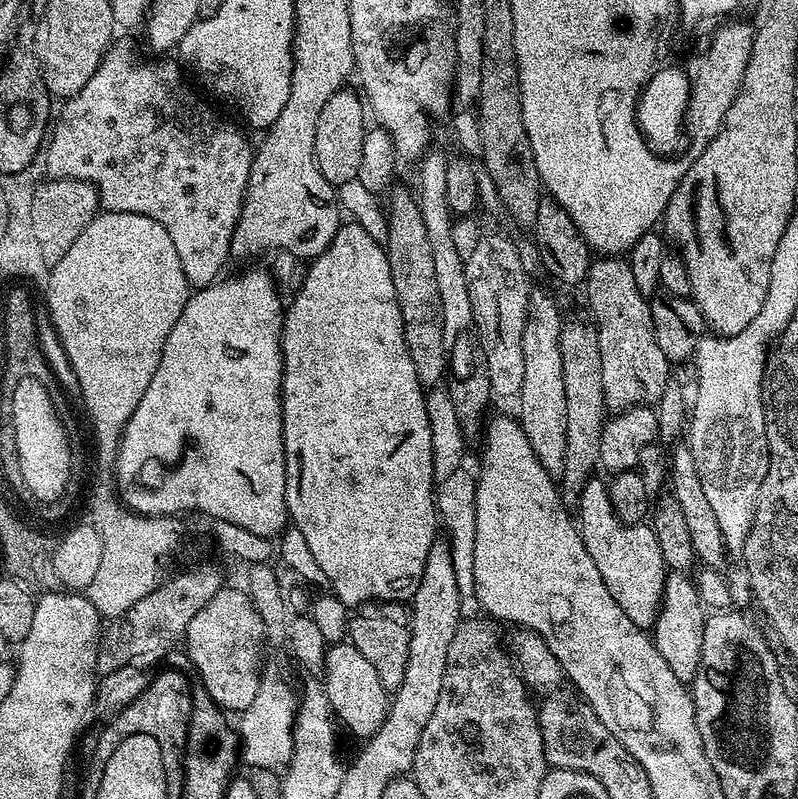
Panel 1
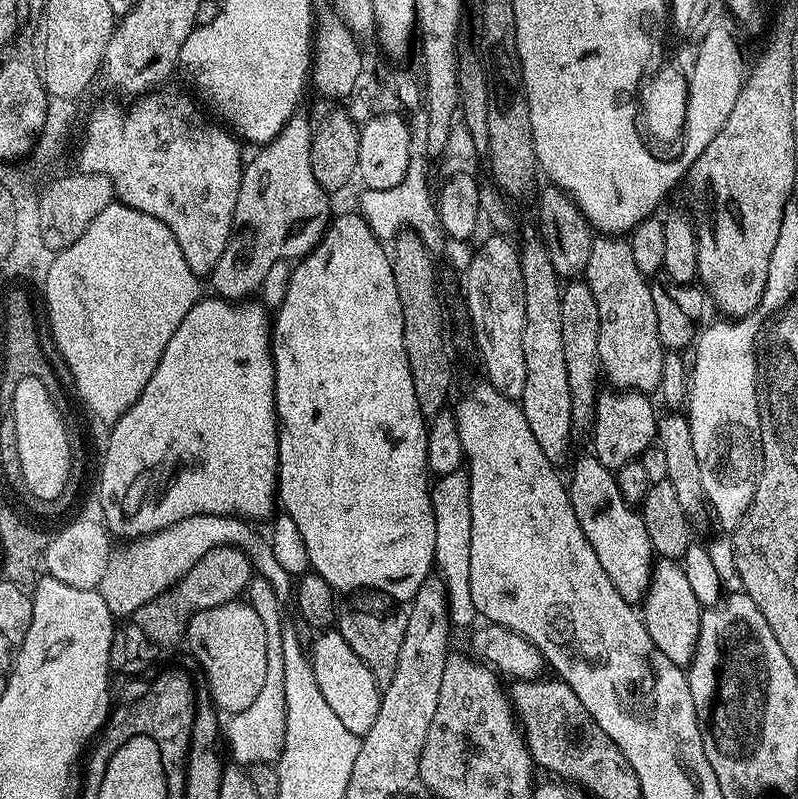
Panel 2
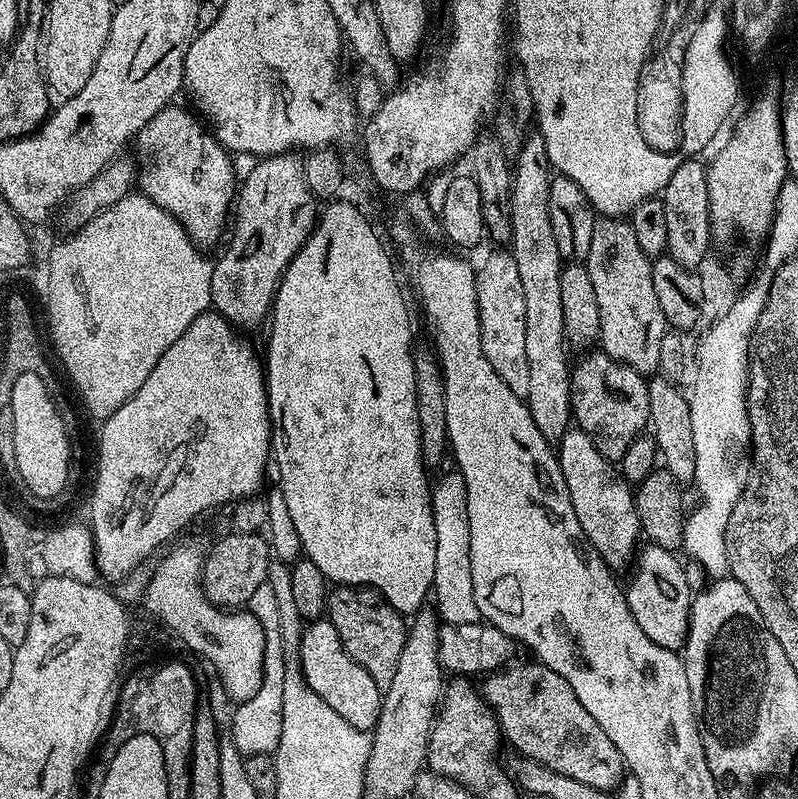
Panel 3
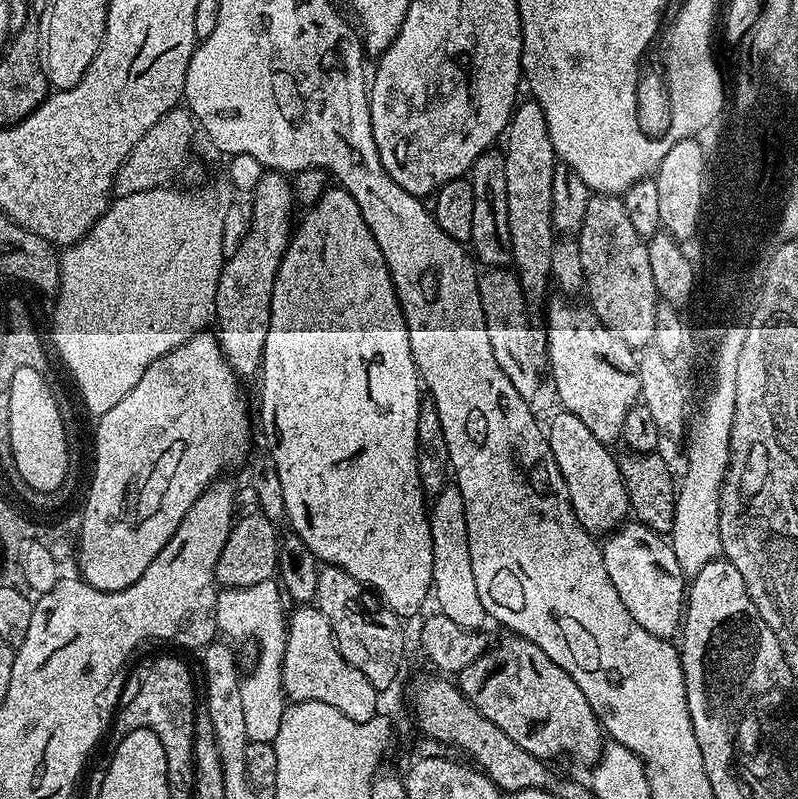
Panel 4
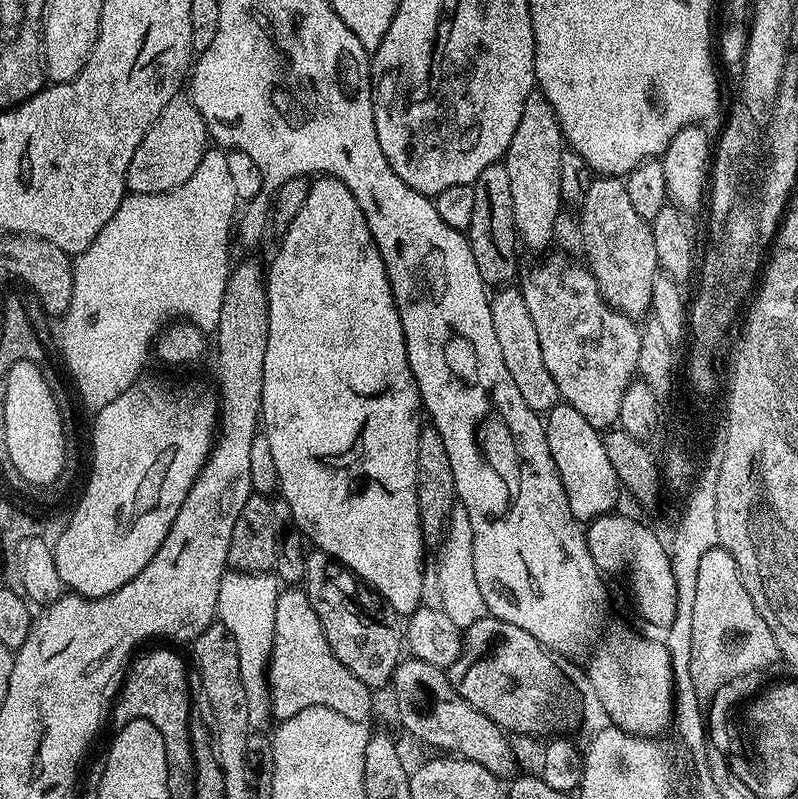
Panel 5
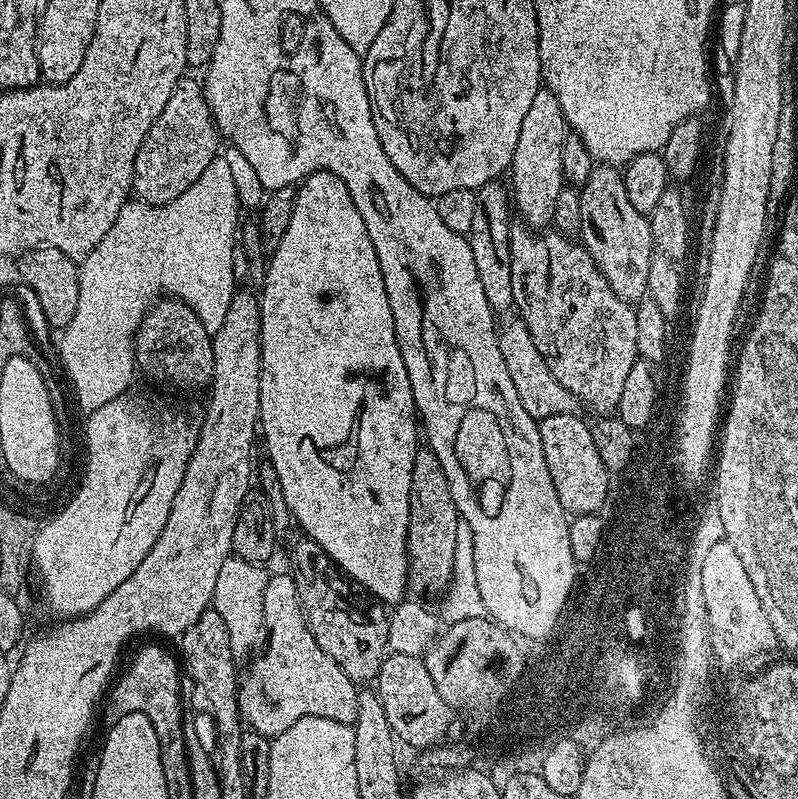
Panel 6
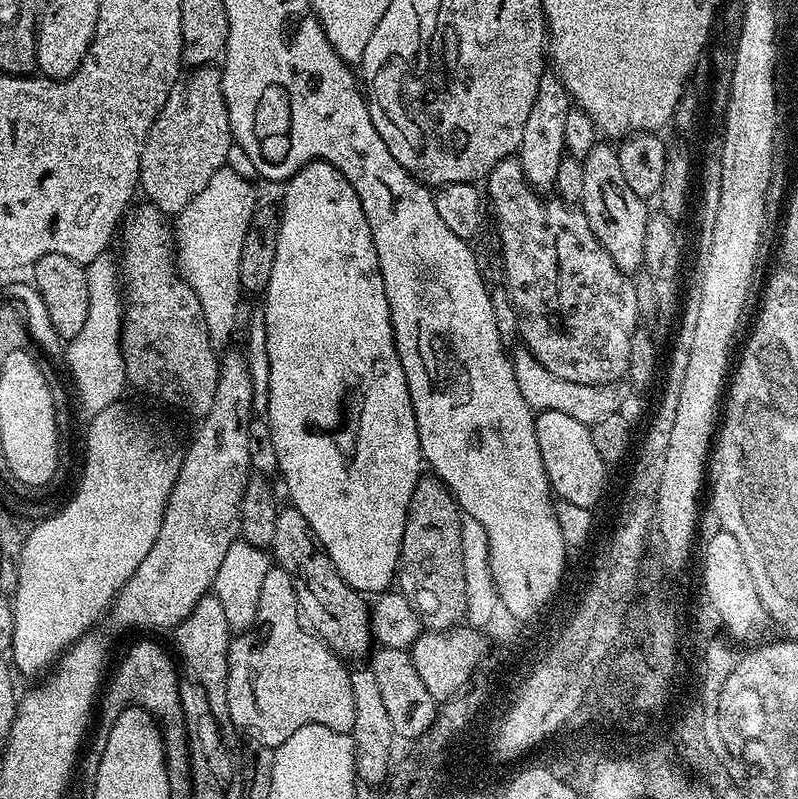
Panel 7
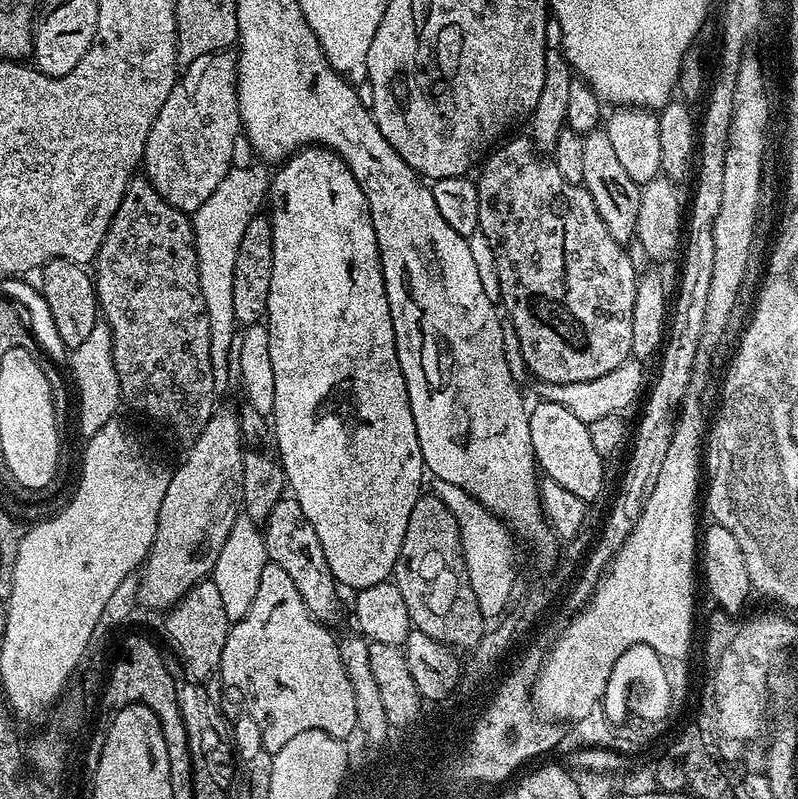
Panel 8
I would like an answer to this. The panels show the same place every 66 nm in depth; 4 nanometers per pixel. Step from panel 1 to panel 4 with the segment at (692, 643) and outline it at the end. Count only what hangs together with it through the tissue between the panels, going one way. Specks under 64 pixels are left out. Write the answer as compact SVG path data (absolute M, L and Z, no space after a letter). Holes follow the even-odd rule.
M625 522L603 541L604 565L606 574L610 574L610 582L614 582L614 590L618 590L618 598L630 610L634 622L642 626L642 630L650 630L663 640L672 640L681 631L682 617L686 607L686 577L678 566L678 558L674 558L671 543L661 533L650 530L639 522Z

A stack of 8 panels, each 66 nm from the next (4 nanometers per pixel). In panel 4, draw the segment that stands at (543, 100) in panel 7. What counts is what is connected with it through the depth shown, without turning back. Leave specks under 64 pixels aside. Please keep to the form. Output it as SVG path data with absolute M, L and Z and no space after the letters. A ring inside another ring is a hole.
M525 98L517 103L503 144L502 153L506 164L506 207L509 210L512 247L511 263L520 280L525 301L532 306L540 303L543 305L549 295L548 286L550 288L552 280L551 252L554 243L552 191L558 157L550 142L546 114L538 101Z

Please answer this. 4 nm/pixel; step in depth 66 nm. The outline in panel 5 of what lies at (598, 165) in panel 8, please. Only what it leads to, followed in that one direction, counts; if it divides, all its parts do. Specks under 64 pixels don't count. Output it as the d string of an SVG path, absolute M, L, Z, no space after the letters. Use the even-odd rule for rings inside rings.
M619 176L595 177L596 181L589 183L584 189L584 198L578 205L578 215L581 224L582 238L584 239L583 255L588 255L586 266L592 271L596 279L598 290L604 301L615 312L623 316L640 318L640 315L651 309L651 292L654 290L654 280L658 275L658 265L654 254L654 234L649 221L634 211L630 197L626 194L626 186Z

